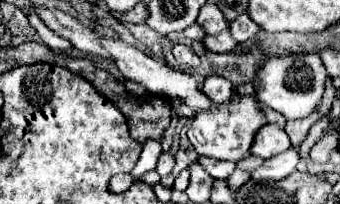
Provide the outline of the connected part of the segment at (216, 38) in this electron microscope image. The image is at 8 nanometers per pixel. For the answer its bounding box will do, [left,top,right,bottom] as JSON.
[205,29,237,53]

